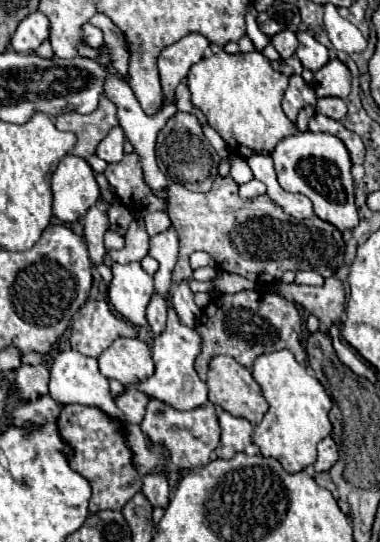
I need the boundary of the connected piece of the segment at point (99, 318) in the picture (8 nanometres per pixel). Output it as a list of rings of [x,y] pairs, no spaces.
[[[88,301],[72,319],[72,349],[88,357],[98,357],[118,337],[136,337],[136,329],[122,317],[116,317],[106,301]]]

